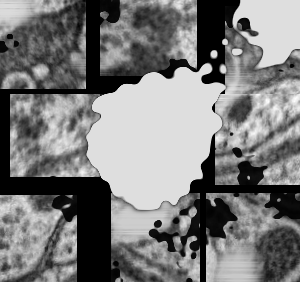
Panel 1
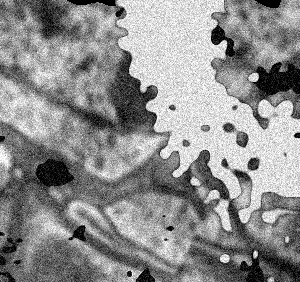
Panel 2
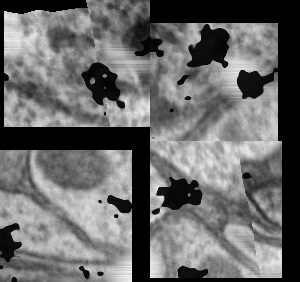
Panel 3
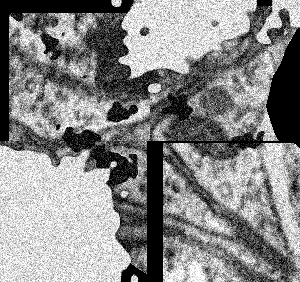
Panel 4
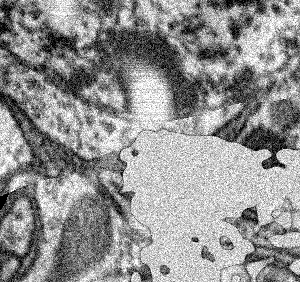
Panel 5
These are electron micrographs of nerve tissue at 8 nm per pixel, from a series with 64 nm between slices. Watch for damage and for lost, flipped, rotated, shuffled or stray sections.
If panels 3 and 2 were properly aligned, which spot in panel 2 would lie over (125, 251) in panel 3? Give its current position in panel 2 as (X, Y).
(275, 246)

